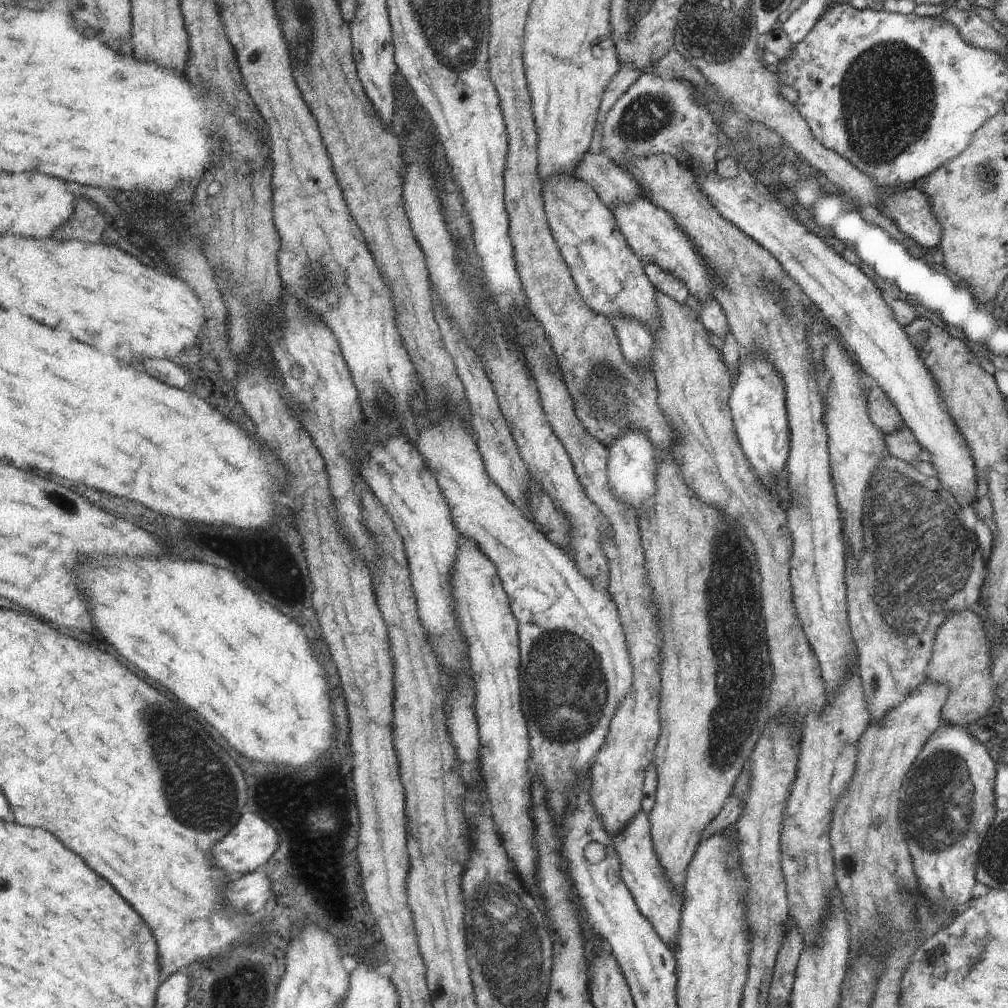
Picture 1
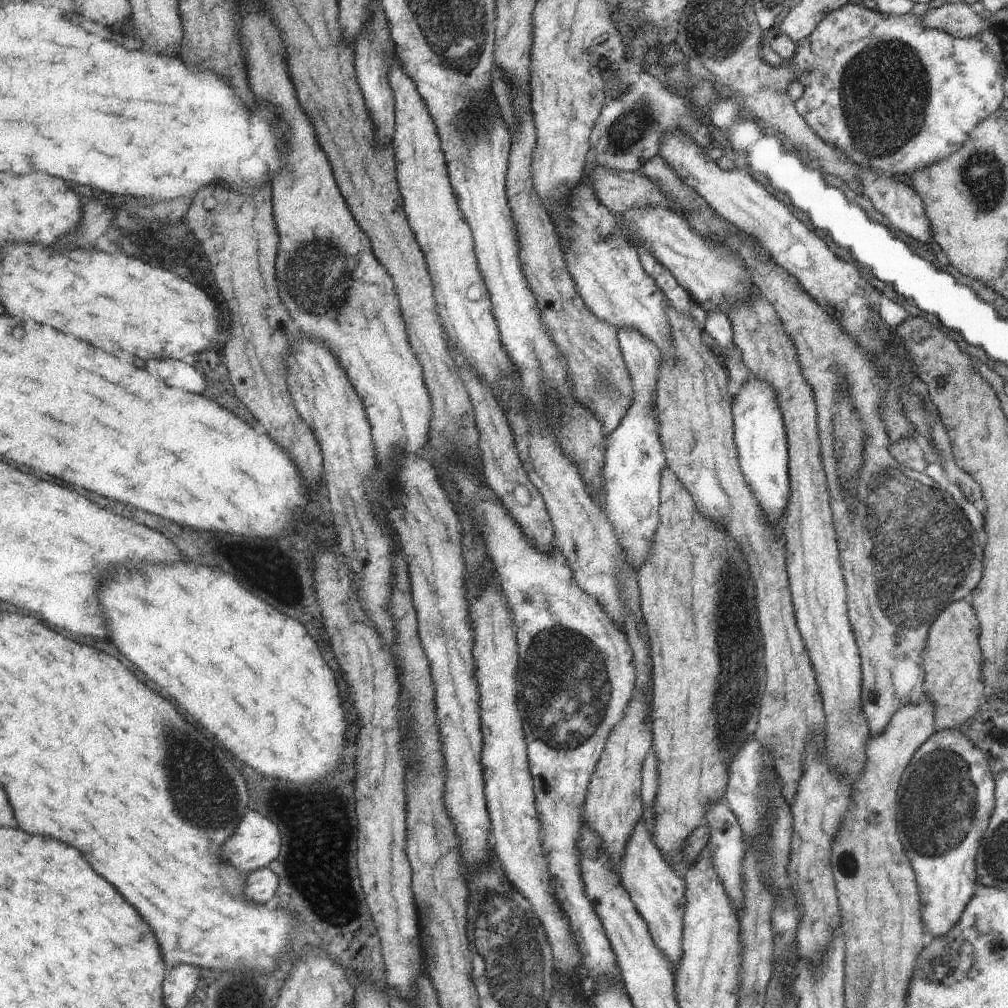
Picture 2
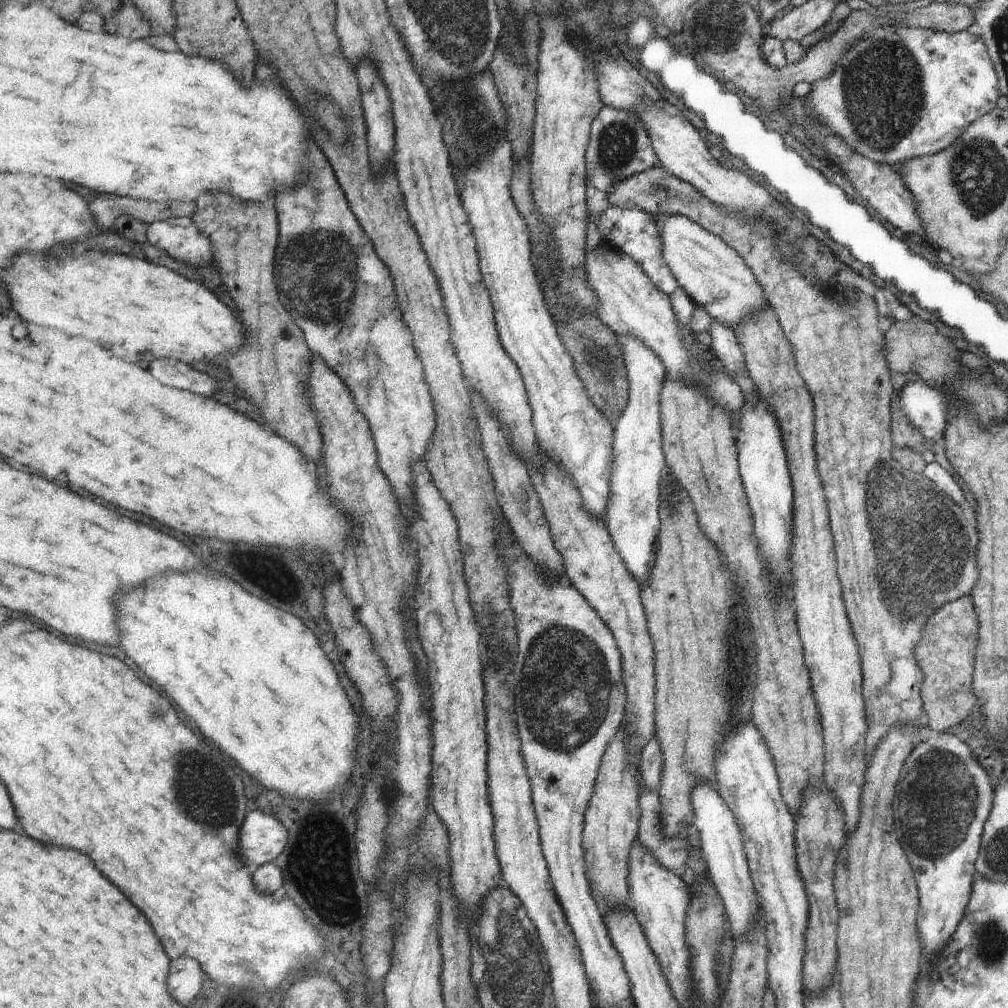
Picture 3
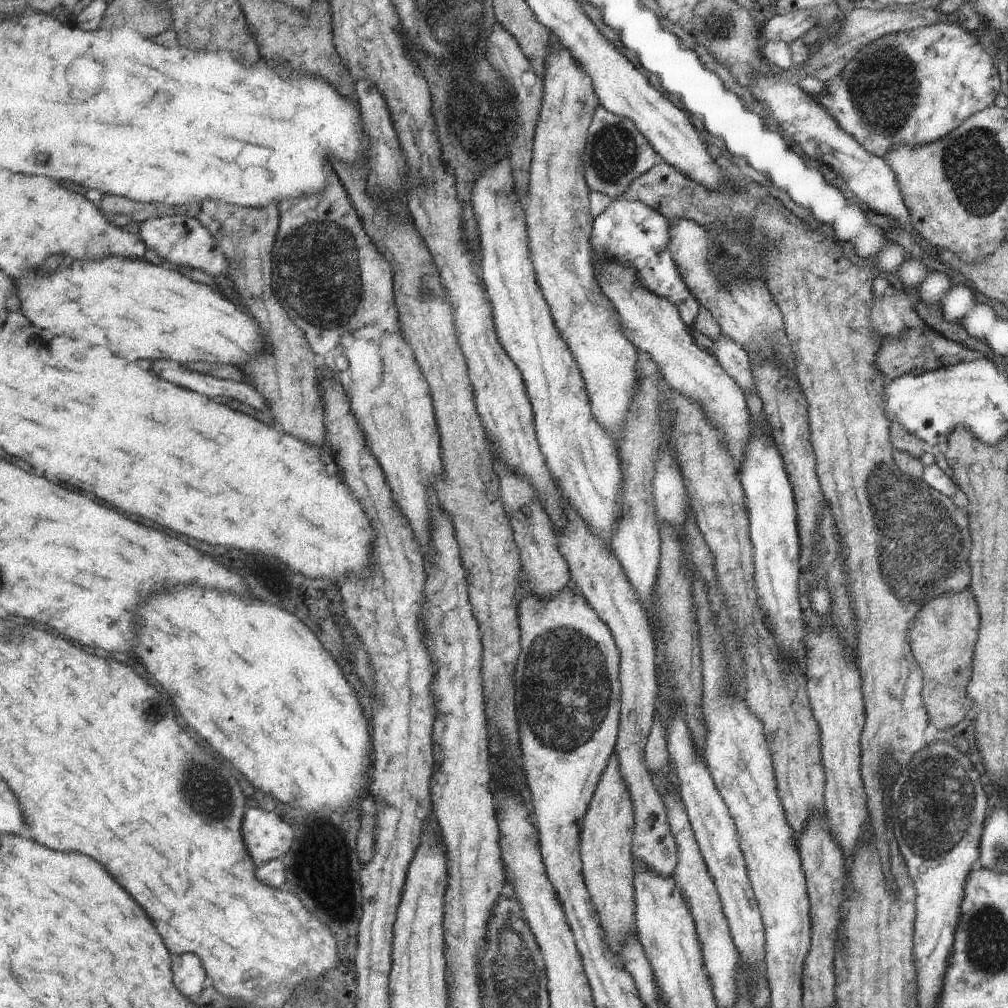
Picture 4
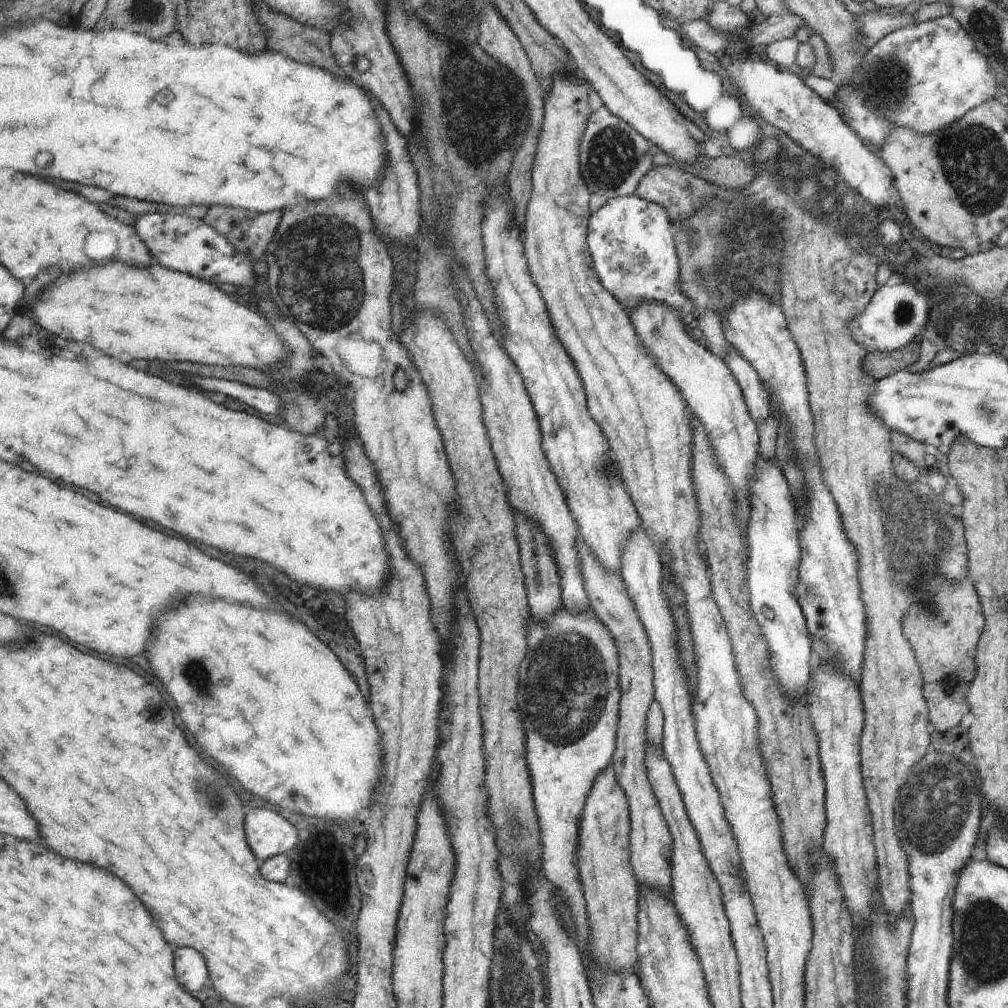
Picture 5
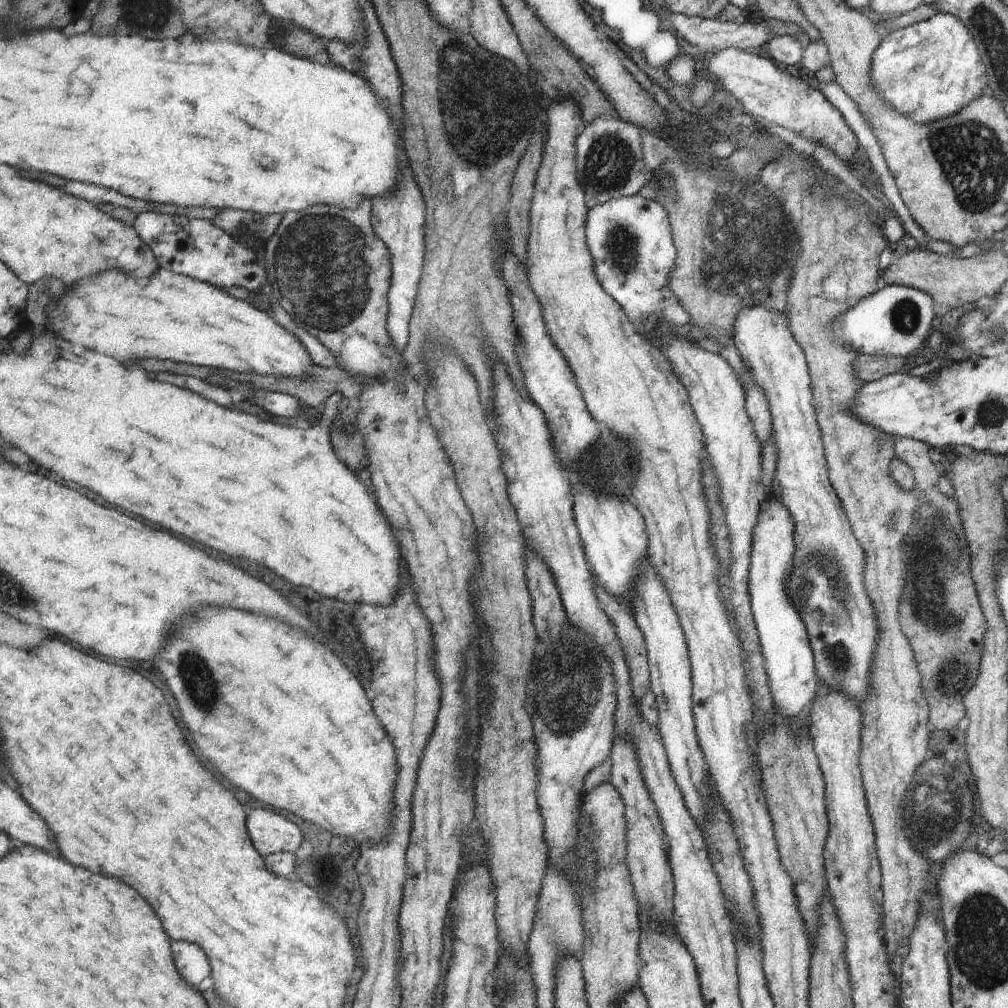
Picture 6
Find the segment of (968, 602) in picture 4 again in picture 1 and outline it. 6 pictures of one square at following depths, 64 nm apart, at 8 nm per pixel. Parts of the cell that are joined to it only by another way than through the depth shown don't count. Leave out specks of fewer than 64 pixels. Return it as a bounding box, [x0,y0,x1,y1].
[927,610,995,728]

